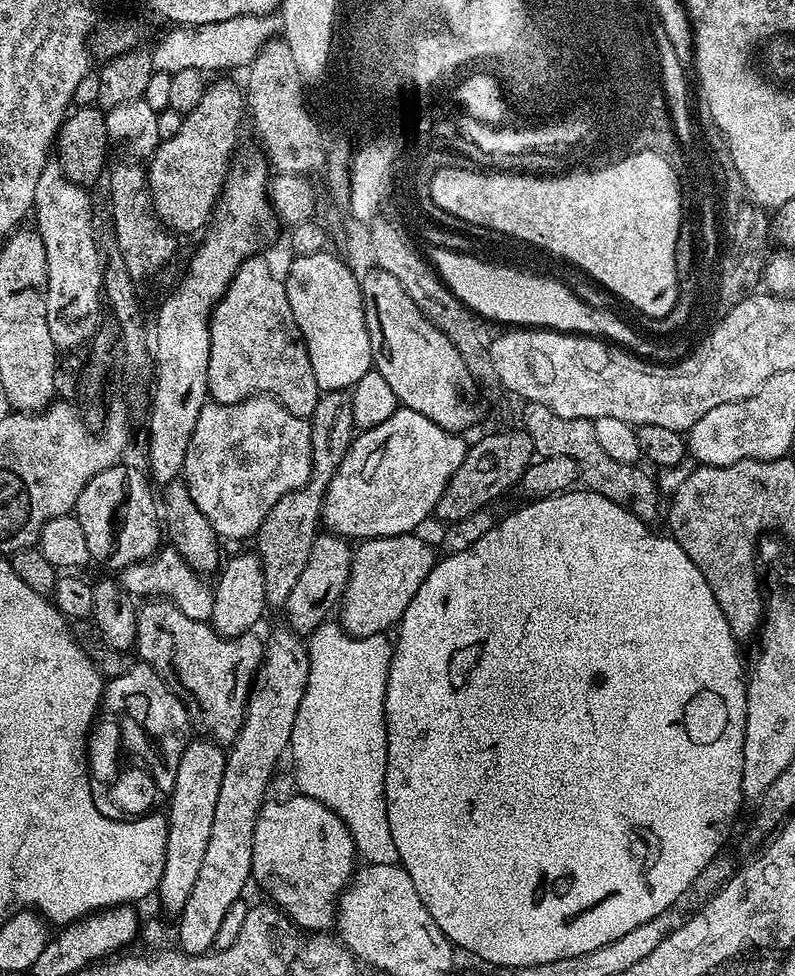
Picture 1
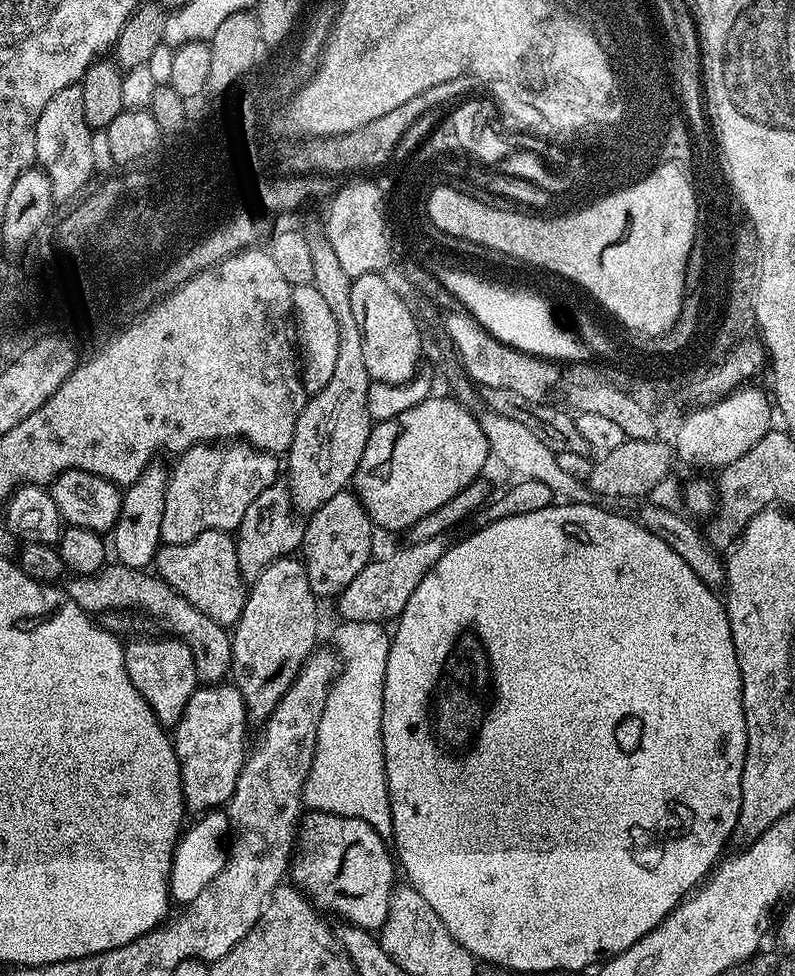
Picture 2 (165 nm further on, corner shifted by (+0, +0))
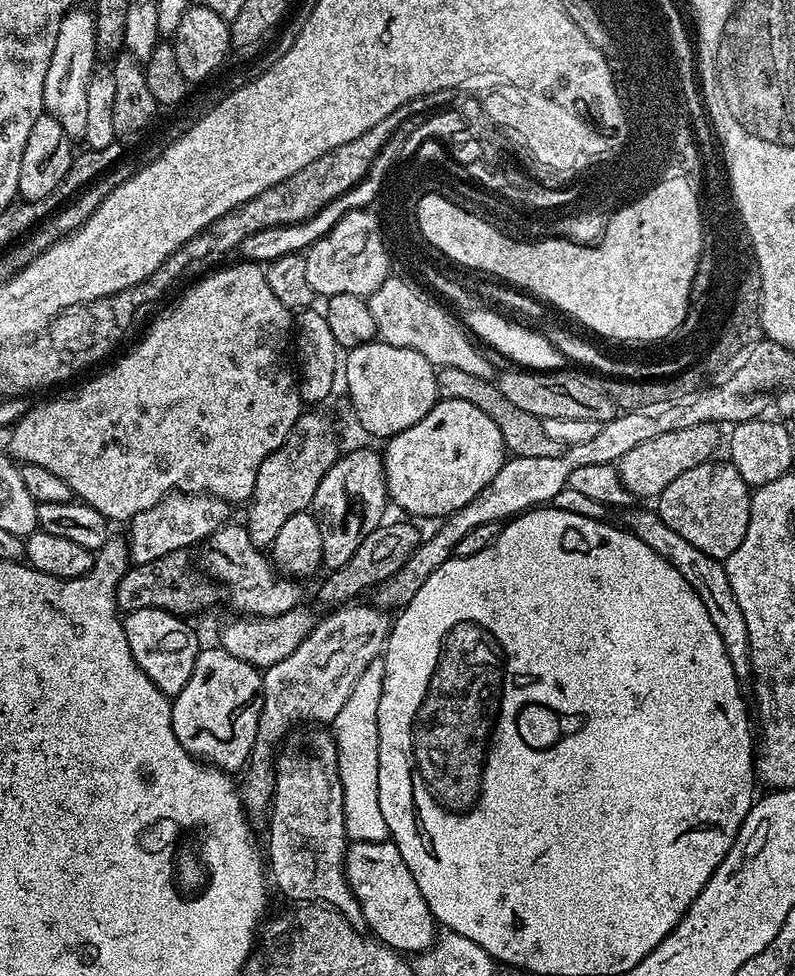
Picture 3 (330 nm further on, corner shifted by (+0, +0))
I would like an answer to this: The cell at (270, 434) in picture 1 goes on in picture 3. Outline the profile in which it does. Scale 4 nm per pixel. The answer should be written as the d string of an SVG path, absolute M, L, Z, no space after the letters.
M202 492L168 493L157 504L150 506L150 510L142 510L142 514L134 514L131 520L127 521L129 561L132 564L154 562L154 558L162 558L162 554L170 554L174 550L188 550L199 545L222 525L229 523L228 508L229 501L219 500L216 496Z

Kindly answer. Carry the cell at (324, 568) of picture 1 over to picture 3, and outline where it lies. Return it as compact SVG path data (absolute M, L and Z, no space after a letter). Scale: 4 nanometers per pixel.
M352 448L347 452L348 449L336 457L334 466L318 482L310 509L318 522L318 534L322 534L323 567L328 570L346 566L366 534L385 523L384 511L390 508L383 455L372 448Z

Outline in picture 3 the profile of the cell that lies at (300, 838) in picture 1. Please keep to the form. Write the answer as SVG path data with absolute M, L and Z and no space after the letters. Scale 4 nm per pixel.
M391 839L349 843L344 873L358 906L362 906L368 932L380 943L401 954L419 954L436 943L436 919L430 906L426 906L426 898L422 898L422 890L418 890L418 882L414 882L414 874L410 874L410 866L402 862L402 854L398 854L398 846Z

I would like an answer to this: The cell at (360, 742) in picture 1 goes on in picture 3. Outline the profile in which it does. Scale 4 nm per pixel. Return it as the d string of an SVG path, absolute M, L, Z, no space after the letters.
M377 658L362 670L362 678L350 690L346 706L338 710L330 731L336 738L338 774L342 778L344 834L349 841L382 842L389 839L386 817L378 806L378 702L382 698L384 661Z

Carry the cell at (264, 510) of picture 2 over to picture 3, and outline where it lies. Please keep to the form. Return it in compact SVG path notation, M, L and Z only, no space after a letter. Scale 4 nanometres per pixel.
M304 410L294 422L290 434L286 434L286 442L274 450L258 466L258 478L254 482L252 499L247 501L248 520L246 527L250 534L250 542L261 550L267 549L278 538L278 530L286 523L286 518L293 514L311 509L314 490L318 490L318 482L334 466L336 457L341 455L342 447L336 441L336 428L324 410Z

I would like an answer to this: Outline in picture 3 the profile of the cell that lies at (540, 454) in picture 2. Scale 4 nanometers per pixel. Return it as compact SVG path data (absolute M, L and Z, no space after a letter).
M651 507L636 508L623 513L623 523L628 531L632 532L650 550L654 550L666 562L670 562L690 582L694 594L702 598L702 606L706 606L706 614L710 614L710 622L714 622L714 627L718 629L718 635L722 637L722 646L726 646L726 654L730 658L730 666L734 666L734 674L741 682L751 681L752 667L750 666L750 634L746 630L746 617L742 614L742 606L738 606L738 598L730 590L730 578L726 574L723 563L711 557L710 554L703 553L691 542L686 542L682 535L672 530L659 516L656 510Z

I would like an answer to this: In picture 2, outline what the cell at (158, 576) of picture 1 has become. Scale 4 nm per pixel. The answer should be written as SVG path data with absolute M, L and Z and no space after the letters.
M206 530L190 542L161 543L154 561L155 575L165 580L175 592L182 594L190 606L197 608L206 618L225 626L240 621L244 603L248 600L246 581L238 570L236 541L227 532Z

